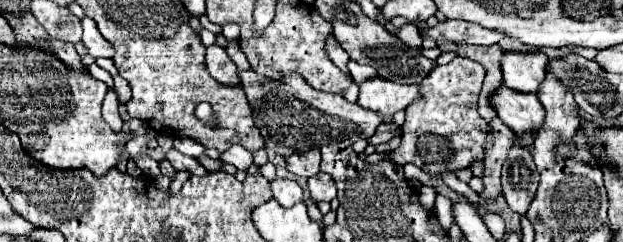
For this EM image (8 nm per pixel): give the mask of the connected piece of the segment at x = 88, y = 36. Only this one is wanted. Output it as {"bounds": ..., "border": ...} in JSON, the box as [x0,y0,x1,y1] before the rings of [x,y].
{"bounds":[82,18,114,58],"border":[[[84,18],[84,20],[82,20],[82,26],[84,26],[82,42],[84,42],[84,46],[88,48],[88,54],[94,56],[94,58],[98,58],[98,56],[114,58],[114,48],[112,48],[112,44],[106,42],[106,38],[98,32],[94,20]]]}

